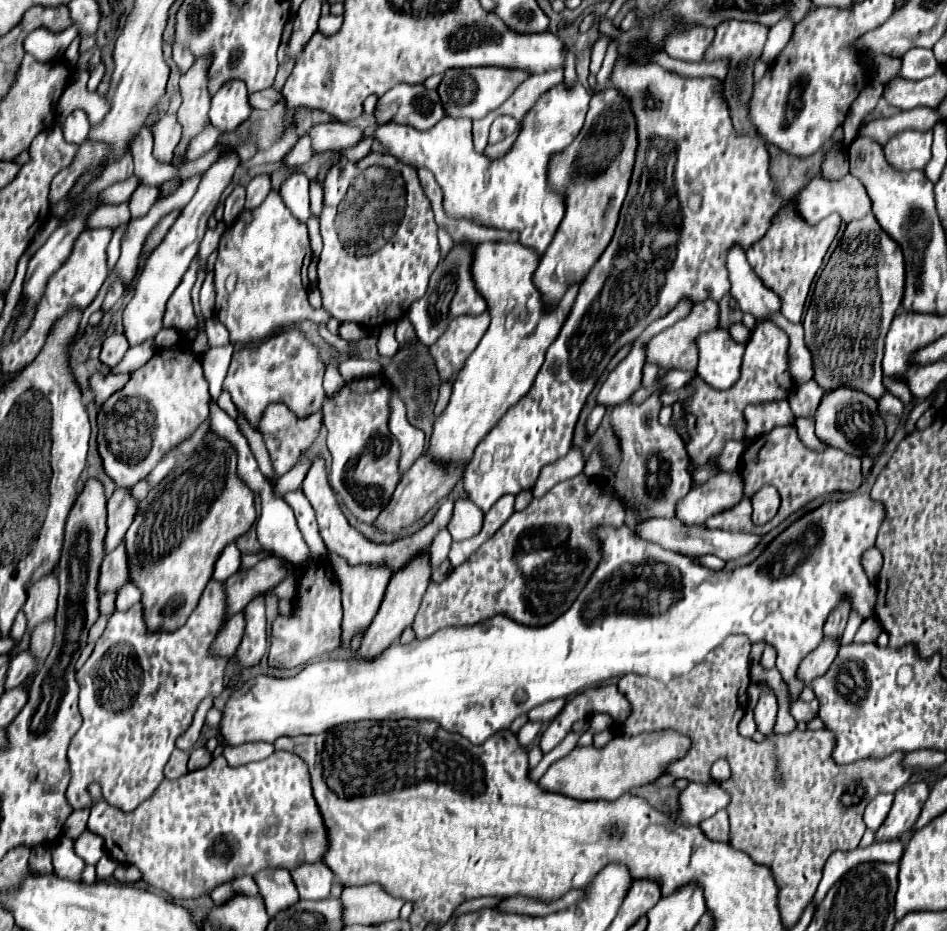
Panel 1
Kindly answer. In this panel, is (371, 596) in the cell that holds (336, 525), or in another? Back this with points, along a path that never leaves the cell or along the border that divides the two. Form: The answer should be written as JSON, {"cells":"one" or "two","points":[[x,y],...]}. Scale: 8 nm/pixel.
{"cells":"two","points":[[328,553],[338,554],[339,556],[342,556],[345,560],[347,560],[349,564],[352,565],[388,564],[390,565],[394,573]]}

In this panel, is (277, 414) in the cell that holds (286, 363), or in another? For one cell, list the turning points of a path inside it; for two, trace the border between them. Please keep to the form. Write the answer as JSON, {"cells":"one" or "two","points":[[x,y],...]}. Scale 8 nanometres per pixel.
{"cells":"two","points":[[258,430],[265,410],[270,405],[276,403],[285,404],[291,412],[294,412],[294,415],[298,416],[298,419],[308,418],[318,412]]}

